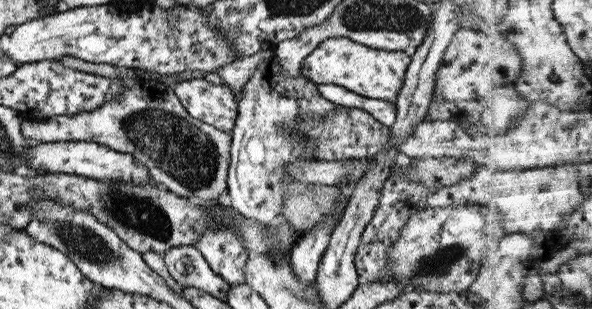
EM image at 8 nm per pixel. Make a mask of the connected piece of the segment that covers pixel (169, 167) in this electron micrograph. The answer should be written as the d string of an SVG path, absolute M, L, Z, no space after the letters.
M144 78L122 80L117 97L99 108L72 115L23 119L20 132L32 143L59 141L93 142L134 157L148 174L179 197L197 197L205 203L225 199L226 173L230 162L229 133L219 131L187 114L175 97L172 85Z

